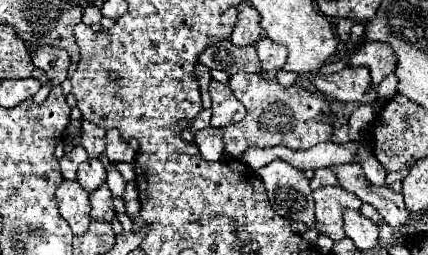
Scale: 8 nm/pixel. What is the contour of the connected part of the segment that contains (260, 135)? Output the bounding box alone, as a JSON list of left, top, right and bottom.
[222,74,334,160]

